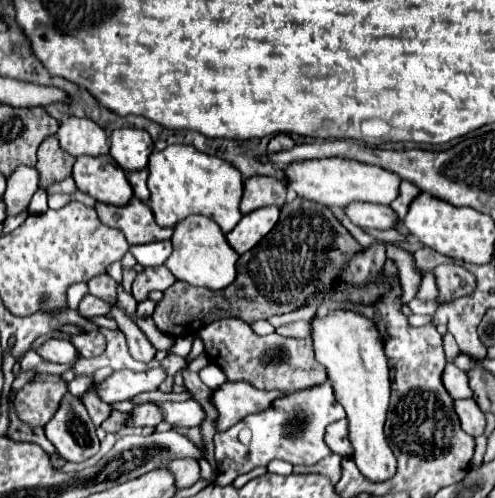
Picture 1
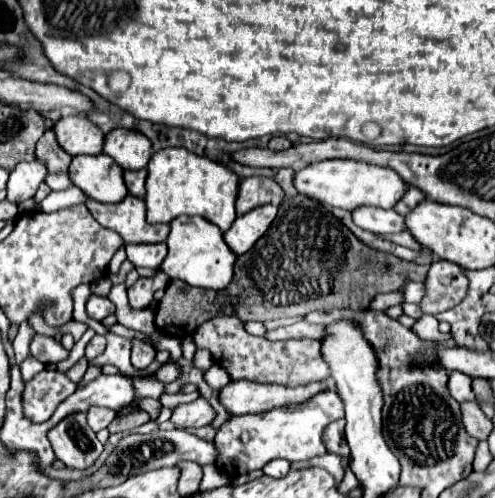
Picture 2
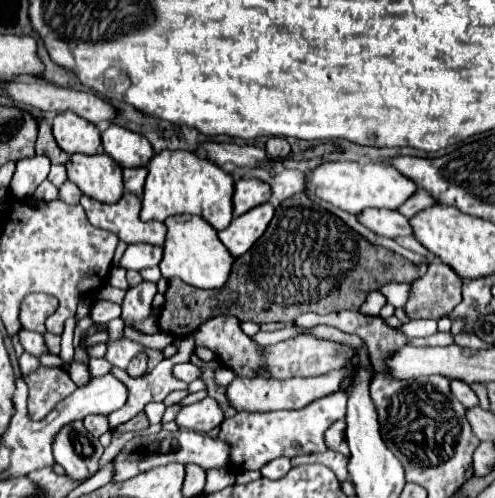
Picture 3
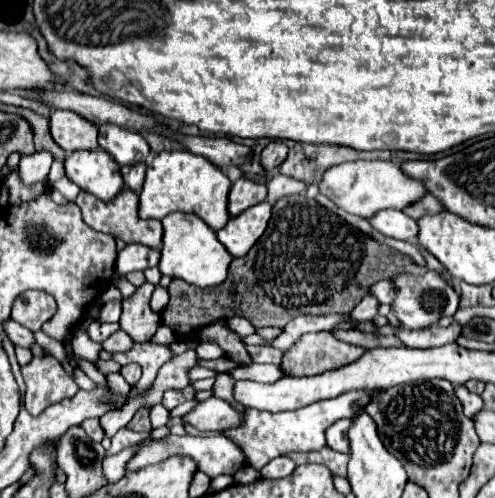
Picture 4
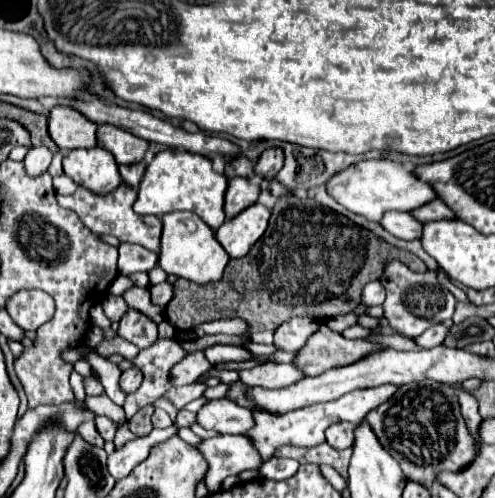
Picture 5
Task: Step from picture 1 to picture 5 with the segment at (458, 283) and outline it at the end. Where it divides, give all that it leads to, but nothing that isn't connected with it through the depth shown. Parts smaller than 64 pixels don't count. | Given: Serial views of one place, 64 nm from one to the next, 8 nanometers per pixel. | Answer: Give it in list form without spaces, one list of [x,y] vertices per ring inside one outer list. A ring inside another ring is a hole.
[[[390,262],[386,266],[386,272],[380,278],[380,282],[386,286],[386,294],[388,294],[386,302],[382,304],[384,318],[388,318],[390,326],[404,336],[418,336],[432,324],[450,320],[454,314],[456,298],[452,296],[452,292],[448,288],[444,288],[438,282],[436,272],[432,272],[432,270],[418,274],[418,272],[408,270],[408,266],[404,266],[402,262]]]

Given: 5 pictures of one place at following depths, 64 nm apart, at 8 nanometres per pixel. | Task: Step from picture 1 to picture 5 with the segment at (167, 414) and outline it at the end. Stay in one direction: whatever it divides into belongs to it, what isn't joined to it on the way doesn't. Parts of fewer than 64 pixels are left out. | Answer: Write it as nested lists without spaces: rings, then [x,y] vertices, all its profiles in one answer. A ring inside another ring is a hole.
[[[226,398],[208,400],[198,410],[196,424],[218,434],[244,434],[248,428],[252,428],[252,412]]]

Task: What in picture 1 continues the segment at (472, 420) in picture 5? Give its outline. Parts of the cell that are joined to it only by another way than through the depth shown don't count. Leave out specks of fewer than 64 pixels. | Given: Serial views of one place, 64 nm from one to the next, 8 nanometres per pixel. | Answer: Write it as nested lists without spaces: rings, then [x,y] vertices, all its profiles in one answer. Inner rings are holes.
[[[452,362],[446,364],[444,374],[442,374],[442,382],[444,382],[444,388],[448,390],[448,394],[452,398],[470,398],[472,396],[466,372],[460,370],[458,366],[454,366]]]

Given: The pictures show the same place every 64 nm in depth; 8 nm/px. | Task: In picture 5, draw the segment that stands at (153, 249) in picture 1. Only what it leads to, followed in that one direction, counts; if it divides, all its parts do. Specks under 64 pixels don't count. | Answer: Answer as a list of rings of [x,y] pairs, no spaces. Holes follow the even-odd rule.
[[[120,244],[118,252],[120,252],[118,272],[124,276],[128,276],[132,272],[148,272],[158,262],[158,254],[146,250],[138,244]]]

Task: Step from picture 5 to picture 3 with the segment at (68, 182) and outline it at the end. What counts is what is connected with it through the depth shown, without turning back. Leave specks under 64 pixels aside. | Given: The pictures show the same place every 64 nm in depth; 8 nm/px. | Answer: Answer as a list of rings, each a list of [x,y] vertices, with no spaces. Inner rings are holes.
[[[64,182],[60,186],[60,194],[58,194],[60,202],[64,202],[64,204],[78,204],[80,198],[82,198],[82,192],[80,192],[80,188],[76,184]]]

